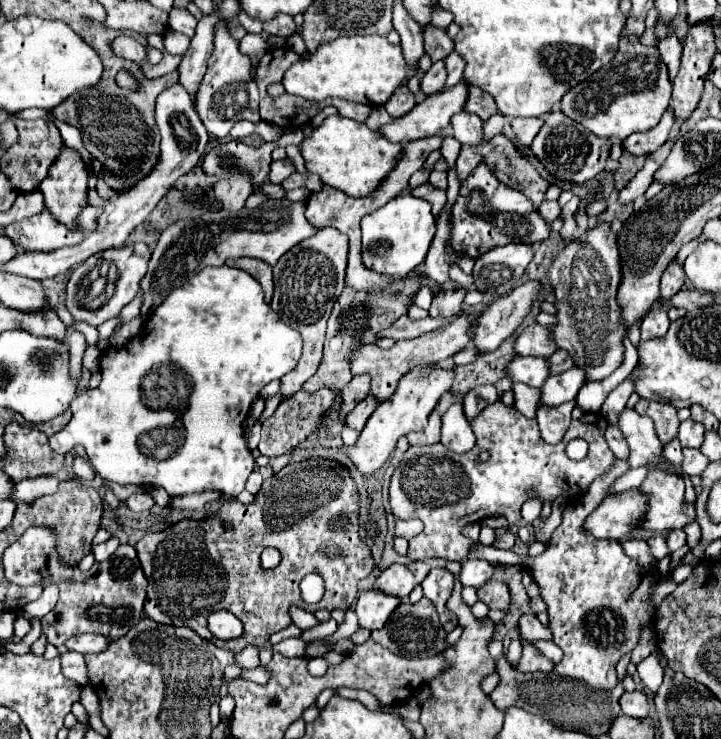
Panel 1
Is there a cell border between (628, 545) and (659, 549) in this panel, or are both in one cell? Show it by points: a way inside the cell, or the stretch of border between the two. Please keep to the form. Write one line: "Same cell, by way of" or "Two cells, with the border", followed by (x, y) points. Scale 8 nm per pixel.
Two cells, with the border (646, 538), (647, 544), (649, 544), (651, 554), (659, 561)

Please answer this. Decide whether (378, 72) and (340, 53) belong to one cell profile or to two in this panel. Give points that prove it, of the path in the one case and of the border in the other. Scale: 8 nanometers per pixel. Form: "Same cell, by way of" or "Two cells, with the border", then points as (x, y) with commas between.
Same cell, by way of (360, 59)

